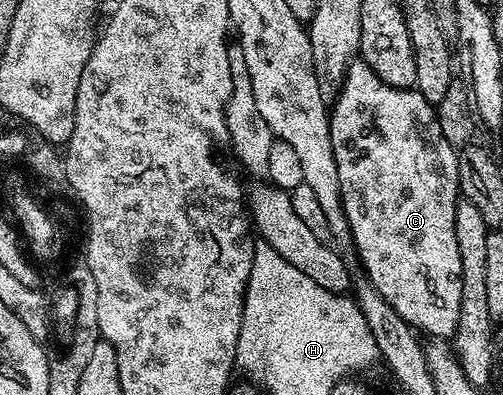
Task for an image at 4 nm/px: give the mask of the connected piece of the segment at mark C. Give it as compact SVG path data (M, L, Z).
M357 58L348 67L348 73L344 79L344 85L340 88L340 94L336 97L330 108L328 117L330 126L330 142L334 150L334 162L338 162L338 182L342 186L342 200L344 202L344 213L348 219L348 225L352 231L351 247L356 248L356 256L360 259L363 275L382 294L384 301L393 308L399 316L411 324L413 329L421 333L429 332L432 338L452 338L456 335L458 326L458 306L462 306L462 257L458 254L458 238L454 238L454 210L460 196L460 183L458 182L458 152L452 148L446 140L436 117L436 109L422 94L415 90L406 88L395 88L386 86L366 66L364 61Z

